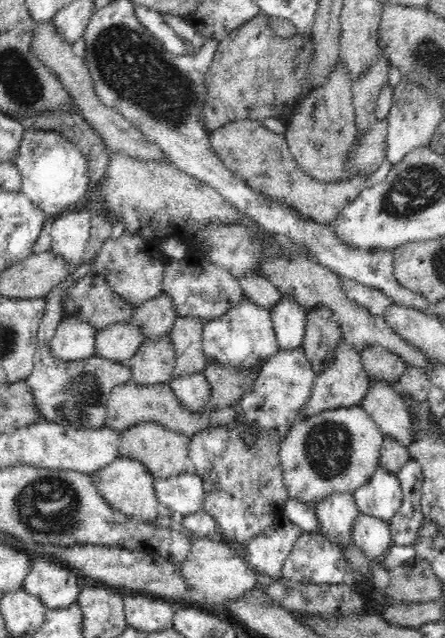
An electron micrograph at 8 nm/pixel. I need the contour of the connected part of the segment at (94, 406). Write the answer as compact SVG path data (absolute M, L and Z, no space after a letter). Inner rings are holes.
M83 262L72 268L70 273L59 284L56 284L45 298L46 308L39 323L38 341L34 354L34 368L25 381L33 391L35 405L43 420L55 421L73 429L97 430L107 424L107 399L110 390L117 383L131 380L131 367L128 362L115 362L108 358L93 355L83 360L61 360L52 355L50 342L54 337L60 320L63 320L64 297L67 288L79 278L91 274L93 264Z

